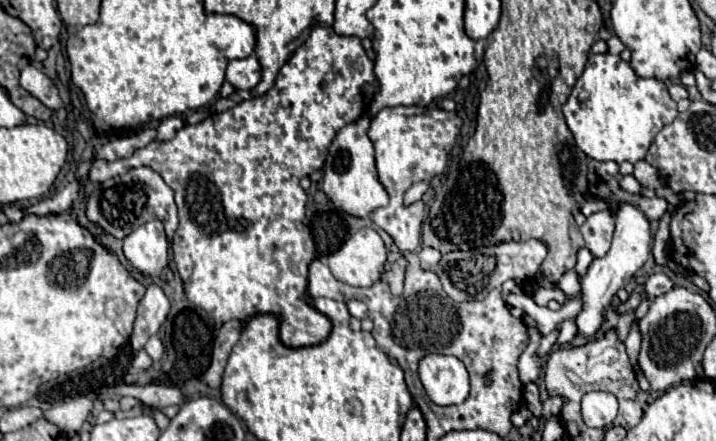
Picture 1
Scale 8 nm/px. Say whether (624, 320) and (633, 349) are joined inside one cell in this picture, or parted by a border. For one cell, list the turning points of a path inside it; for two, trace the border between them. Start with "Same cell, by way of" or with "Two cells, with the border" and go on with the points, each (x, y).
Two cells, with the border (624, 341), (627, 338), (627, 335), (629, 334), (629, 329), (631, 328), (631, 323), (634, 321), (634, 319)

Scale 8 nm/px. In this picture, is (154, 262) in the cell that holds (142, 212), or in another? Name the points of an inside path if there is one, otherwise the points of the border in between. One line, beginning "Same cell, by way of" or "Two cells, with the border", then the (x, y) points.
Two cells, with the border (122, 241), (141, 225), (152, 220), (159, 220), (163, 223), (169, 244)

